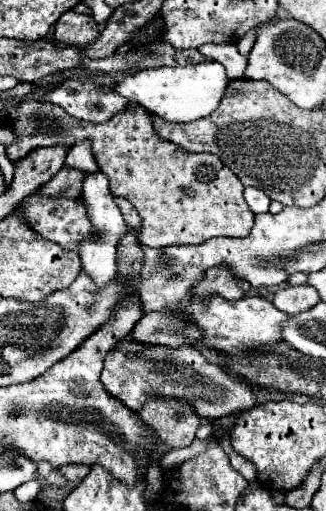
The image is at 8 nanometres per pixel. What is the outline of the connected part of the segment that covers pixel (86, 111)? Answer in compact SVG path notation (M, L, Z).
M73 79L45 93L41 101L59 105L71 117L79 117L83 121L93 123L107 121L111 115L119 113L127 105L125 97L121 97L117 91L101 95L97 93L95 81L73 81Z

